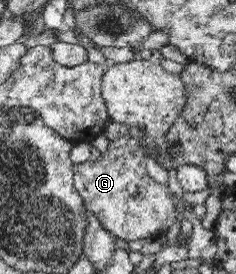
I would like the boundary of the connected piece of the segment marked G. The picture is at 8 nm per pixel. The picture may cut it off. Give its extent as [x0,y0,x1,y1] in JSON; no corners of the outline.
[75,136,179,245]

